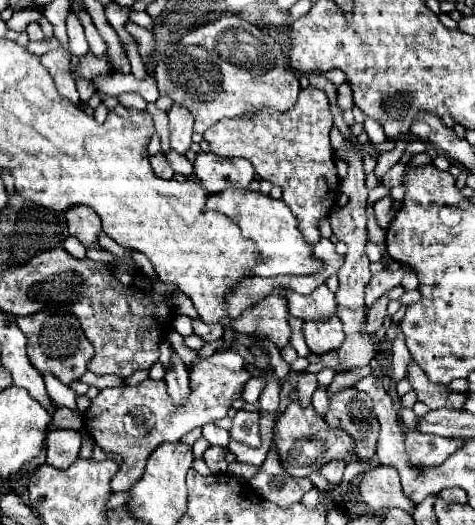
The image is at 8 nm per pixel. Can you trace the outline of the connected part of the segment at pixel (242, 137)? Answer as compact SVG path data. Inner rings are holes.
M309 86L301 90L295 106L287 112L261 110L251 118L223 118L211 126L203 138L209 142L213 154L247 158L253 162L261 178L279 184L283 188L283 200L299 220L299 230L305 242L315 246L323 238L319 232L319 220L333 210L335 194L339 194L339 176L329 142L331 128L333 114L329 110L327 94Z

